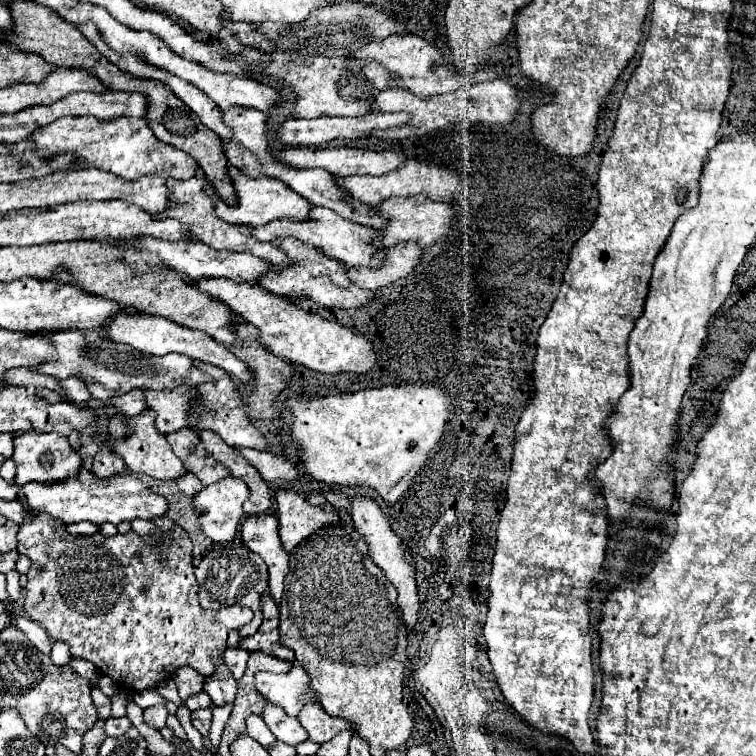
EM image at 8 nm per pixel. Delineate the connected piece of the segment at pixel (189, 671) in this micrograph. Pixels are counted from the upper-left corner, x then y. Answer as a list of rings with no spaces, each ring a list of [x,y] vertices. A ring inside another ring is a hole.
[[[181,667],[173,673],[173,681],[177,683],[177,689],[181,701],[185,702],[189,695],[201,692],[203,689],[203,677],[193,667]]]

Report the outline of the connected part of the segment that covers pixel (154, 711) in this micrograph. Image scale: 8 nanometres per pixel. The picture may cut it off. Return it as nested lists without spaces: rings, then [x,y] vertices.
[[[155,705],[155,707],[145,709],[145,723],[153,729],[163,729],[165,717],[167,717],[167,709],[163,705]]]

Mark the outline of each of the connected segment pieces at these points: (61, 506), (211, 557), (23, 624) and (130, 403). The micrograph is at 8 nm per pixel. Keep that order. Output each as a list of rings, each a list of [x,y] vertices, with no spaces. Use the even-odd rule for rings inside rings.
[[[83,469],[77,477],[65,479],[65,481],[53,481],[53,483],[25,483],[19,487],[25,495],[25,501],[29,505],[29,511],[33,513],[47,513],[53,519],[59,519],[63,523],[79,523],[89,521],[95,525],[101,525],[105,521],[119,525],[121,521],[131,521],[135,517],[139,519],[151,519],[161,517],[167,511],[167,503],[161,495],[155,495],[141,479],[137,479],[131,473],[117,475],[109,481],[101,481],[91,475],[91,471]]]
[[[227,543],[227,545],[215,545],[195,567],[195,577],[199,583],[199,603],[203,609],[219,609],[229,607],[235,603],[241,603],[249,607],[255,615],[253,619],[241,627],[241,637],[253,635],[261,625],[261,607],[259,597],[267,591],[267,567],[263,559],[257,553],[247,551],[241,543]]]
[[[17,617],[17,629],[21,629],[21,631],[31,639],[31,643],[33,643],[37,649],[41,649],[41,653],[51,655],[53,641],[49,639],[47,631],[45,631],[41,625],[37,625],[35,621],[31,621],[31,619],[27,619],[27,617]]]
[[[133,389],[121,397],[113,397],[111,399],[113,407],[121,413],[121,415],[137,415],[145,409],[145,401],[143,401],[143,391]]]

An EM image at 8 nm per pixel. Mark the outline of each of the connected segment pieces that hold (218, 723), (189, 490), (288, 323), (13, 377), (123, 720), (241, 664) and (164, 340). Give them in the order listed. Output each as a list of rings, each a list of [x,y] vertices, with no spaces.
[[[213,707],[213,721],[211,721],[211,731],[209,731],[209,739],[211,739],[211,751],[217,755],[219,745],[221,745],[221,735],[225,729],[225,723],[231,715],[231,707]]]
[[[187,473],[185,477],[183,477],[183,475],[181,475],[181,477],[177,477],[177,479],[175,479],[175,483],[179,483],[179,487],[181,487],[181,491],[183,491],[183,493],[185,493],[187,497],[203,489],[203,485],[201,485],[201,481],[199,481],[199,479],[195,477],[195,475],[191,475],[191,473]]]
[[[223,277],[223,279],[195,279],[191,285],[207,293],[209,297],[225,303],[233,313],[237,313],[245,323],[251,323],[259,329],[259,343],[265,345],[273,355],[281,355],[289,361],[301,363],[313,371],[319,373],[365,373],[369,371],[377,357],[369,345],[369,341],[347,327],[341,327],[339,323],[315,317],[307,311],[297,309],[291,305],[285,297],[269,293],[257,285],[251,283],[237,283],[235,279]]]
[[[9,369],[5,373],[5,385],[23,385],[23,387],[37,387],[37,389],[45,387],[45,389],[51,389],[51,391],[59,393],[61,399],[69,399],[65,389],[59,383],[61,383],[59,379],[37,375],[31,369]]]
[[[109,717],[109,719],[105,721],[105,733],[107,733],[109,737],[121,737],[129,727],[131,727],[131,721],[129,721],[127,717],[119,717],[119,719]]]
[[[235,647],[235,649],[225,649],[225,653],[223,653],[223,661],[225,661],[225,665],[227,665],[227,669],[231,671],[231,675],[239,681],[241,677],[243,677],[243,673],[245,673],[245,667],[247,667],[247,657],[249,657],[249,653],[245,651],[245,649],[239,649],[239,647]]]
[[[131,311],[131,313],[119,313],[119,315],[109,317],[107,325],[103,329],[105,329],[105,333],[111,341],[131,345],[133,349],[137,349],[141,353],[149,353],[149,355],[181,353],[181,355],[187,355],[191,359],[199,359],[203,363],[217,365],[217,367],[225,369],[229,375],[233,375],[241,381],[251,381],[251,371],[243,363],[239,363],[239,359],[227,347],[213,341],[203,331],[193,331],[193,329],[181,327],[177,323],[169,323],[169,319],[161,319],[161,317],[145,315],[145,313],[139,313],[139,311]]]

